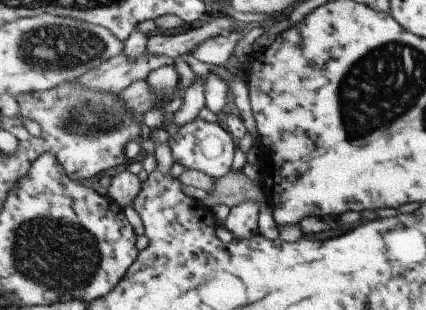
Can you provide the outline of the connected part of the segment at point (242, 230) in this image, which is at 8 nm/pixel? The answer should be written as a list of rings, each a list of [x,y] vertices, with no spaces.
[[[253,201],[242,203],[240,206],[232,207],[227,218],[216,222],[216,225],[227,229],[233,239],[251,239],[260,234],[259,211],[259,205]]]

